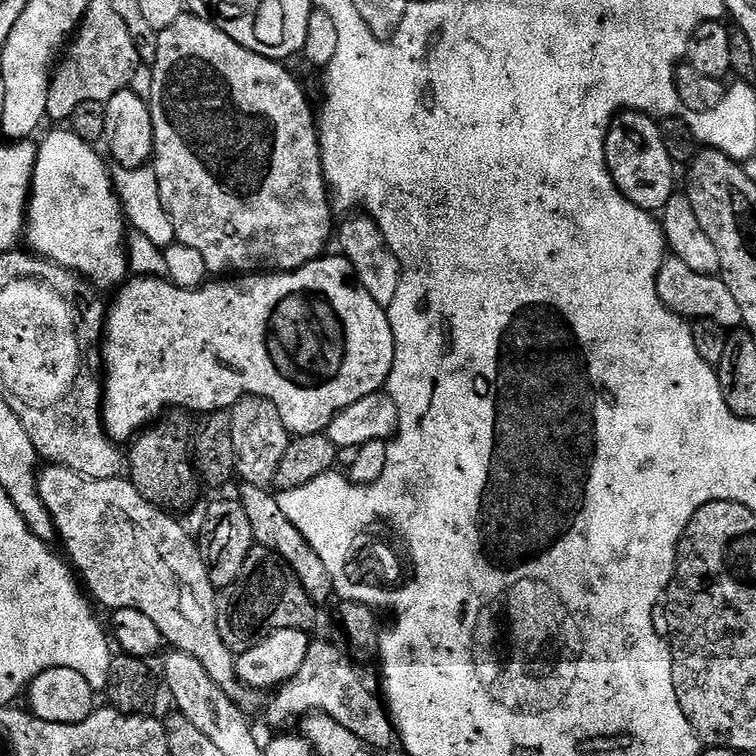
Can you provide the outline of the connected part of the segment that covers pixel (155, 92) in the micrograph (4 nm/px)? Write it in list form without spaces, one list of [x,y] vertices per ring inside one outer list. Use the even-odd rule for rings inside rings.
[[[185,14],[178,18],[178,22],[174,22],[174,26],[166,26],[166,30],[162,30],[158,34],[158,54],[156,60],[150,66],[152,70],[152,92],[146,97],[152,109],[152,121],[154,122],[154,171],[158,178],[158,194],[162,198],[162,206],[166,210],[166,214],[170,214],[170,222],[174,222],[174,234],[177,241],[186,246],[194,246],[194,250],[202,253],[202,259],[206,261],[209,273],[212,274],[271,274],[274,272],[293,272],[302,266],[306,266],[310,262],[319,260],[321,256],[329,251],[328,239],[333,239],[334,224],[332,228],[332,212],[333,205],[330,203],[330,189],[327,180],[324,179],[324,167],[322,166],[322,158],[320,157],[320,134],[318,131],[318,120],[314,115],[314,104],[308,101],[308,96],[304,93],[304,88],[287,72],[285,65],[278,60],[271,60],[262,54],[254,54],[254,50],[246,50],[246,46],[238,46],[238,42],[234,42],[234,38],[230,38],[230,34],[226,34],[218,26],[214,26],[209,20],[203,20],[191,14]]]

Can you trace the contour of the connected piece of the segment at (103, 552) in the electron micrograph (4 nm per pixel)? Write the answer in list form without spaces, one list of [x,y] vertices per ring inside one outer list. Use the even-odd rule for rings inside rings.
[[[48,466],[45,469],[45,472],[43,469],[39,473],[36,481],[40,497],[48,507],[48,513],[52,515],[59,543],[64,543],[63,555],[67,563],[78,573],[91,599],[96,599],[102,607],[108,608],[107,610],[142,610],[142,614],[148,615],[154,626],[162,630],[165,641],[169,645],[172,644],[171,647],[175,651],[190,654],[190,658],[194,658],[202,666],[202,670],[206,670],[206,674],[214,678],[216,685],[238,707],[245,710],[258,707],[261,693],[257,689],[247,688],[237,680],[236,656],[226,646],[226,642],[222,642],[222,634],[218,634],[218,589],[210,582],[197,541],[190,535],[187,527],[172,517],[175,515],[146,502],[146,498],[138,494],[138,490],[127,478],[88,480],[77,472],[71,472],[69,468]]]

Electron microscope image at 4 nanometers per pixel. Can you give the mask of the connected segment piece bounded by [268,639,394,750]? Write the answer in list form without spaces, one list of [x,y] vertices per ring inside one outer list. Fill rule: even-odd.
[[[313,639],[306,650],[306,662],[298,669],[298,674],[280,685],[276,696],[268,704],[268,716],[276,724],[288,724],[292,719],[303,718],[310,712],[324,712],[334,722],[346,726],[350,734],[358,737],[363,744],[373,750],[388,748],[394,744],[392,718],[381,697],[376,696],[364,685],[362,677],[356,673],[354,665],[336,644],[328,640]]]

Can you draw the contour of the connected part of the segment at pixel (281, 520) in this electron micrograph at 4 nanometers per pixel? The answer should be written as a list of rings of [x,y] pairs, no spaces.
[[[241,483],[239,487],[238,499],[240,505],[246,510],[246,518],[250,518],[253,541],[261,548],[269,548],[272,552],[277,552],[294,570],[298,582],[302,582],[302,590],[310,594],[310,598],[317,606],[324,606],[332,596],[334,573],[326,570],[326,562],[318,558],[314,546],[310,546],[310,542],[302,538],[302,534],[293,526],[290,518],[282,514],[279,499],[275,495],[271,496],[267,487],[245,483]]]

